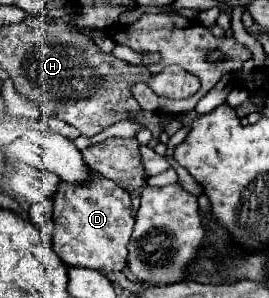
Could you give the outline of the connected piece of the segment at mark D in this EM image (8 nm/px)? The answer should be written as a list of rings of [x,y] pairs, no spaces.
[[[93,172],[91,182],[85,186],[63,184],[53,200],[53,248],[59,258],[69,266],[103,268],[109,272],[123,270],[127,266],[127,242],[133,232],[131,196],[123,192],[111,180]]]

